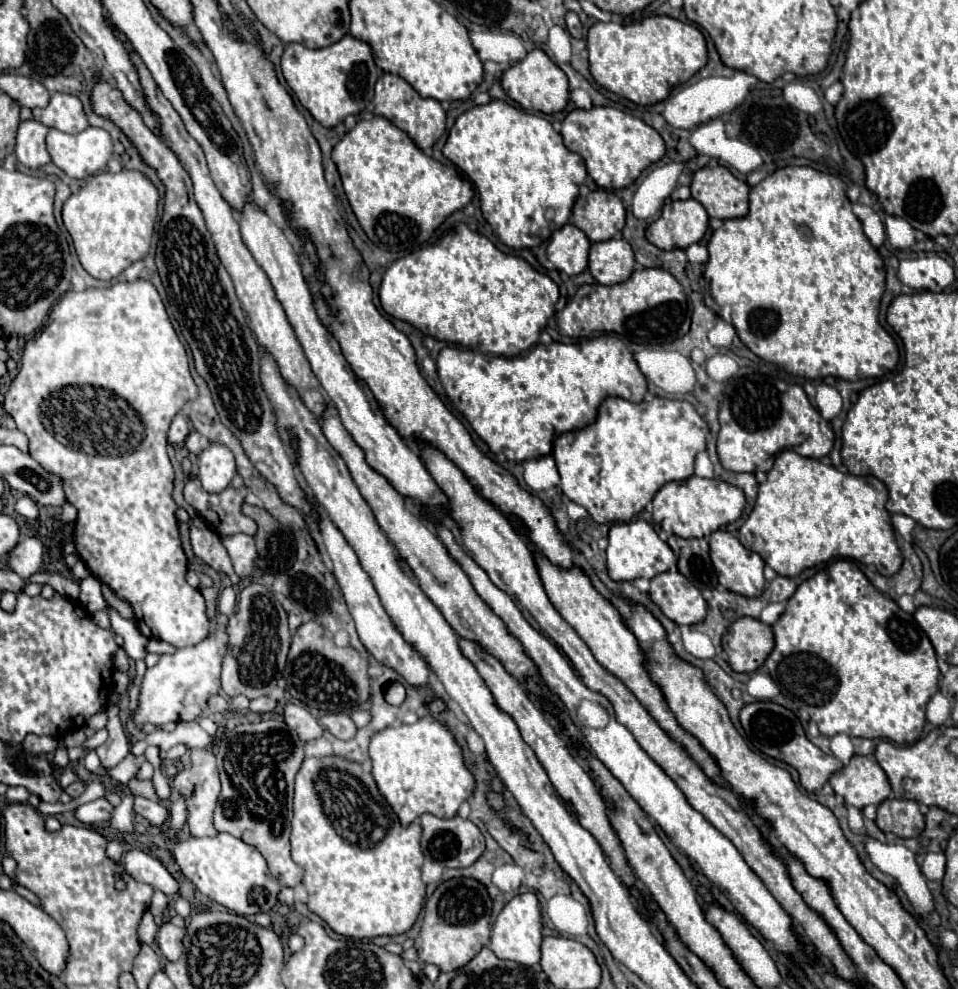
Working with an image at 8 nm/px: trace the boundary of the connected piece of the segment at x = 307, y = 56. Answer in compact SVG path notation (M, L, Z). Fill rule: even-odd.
M345 35L341 41L323 49L307 49L299 43L285 45L281 57L281 71L297 101L323 127L335 127L347 115L361 113L365 105L373 99L373 87L379 77L371 47L351 35Z

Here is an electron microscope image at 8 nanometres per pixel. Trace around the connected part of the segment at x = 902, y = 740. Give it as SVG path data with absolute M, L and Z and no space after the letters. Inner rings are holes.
M835 561L831 575L819 571L803 581L787 601L783 615L773 623L775 647L765 665L771 679L819 725L821 735L845 733L865 739L889 739L899 745L913 743L925 725L925 705L937 691L939 667L929 637L913 615L877 591L853 561Z

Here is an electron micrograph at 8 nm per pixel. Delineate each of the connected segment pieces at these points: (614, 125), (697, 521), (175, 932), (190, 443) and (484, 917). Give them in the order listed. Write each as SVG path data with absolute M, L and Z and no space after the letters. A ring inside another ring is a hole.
M593 107L591 111L583 109L571 111L561 123L561 137L567 149L583 157L587 173L593 177L593 181L609 191L627 187L639 177L639 173L645 167L657 163L665 155L663 139L653 127L615 107Z
M689 477L685 481L671 481L659 489L653 499L653 521L665 529L671 529L673 535L683 539L705 537L713 531L737 521L745 507L745 493L717 479L703 479L703 477Z
M165 921L159 927L157 933L157 945L161 949L161 953L165 955L165 959L169 961L177 961L183 953L183 927L175 927L171 921Z
M197 431L189 433L189 437L185 439L185 447L187 447L193 455L199 455L207 445L209 445L209 441L207 441L203 435L199 435Z
M451 879L441 883L425 903L421 933L415 939L417 955L423 963L433 963L439 971L455 971L467 965L489 943L491 899L487 889L475 879Z

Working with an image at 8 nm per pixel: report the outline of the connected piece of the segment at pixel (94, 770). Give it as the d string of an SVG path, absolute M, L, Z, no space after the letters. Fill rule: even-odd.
M89 751L89 755L85 757L83 765L85 765L85 769L87 769L91 775L95 775L95 777L101 777L101 779L103 779L103 777L107 775L107 769L101 765L101 761L99 761L99 757L97 757L95 751Z

